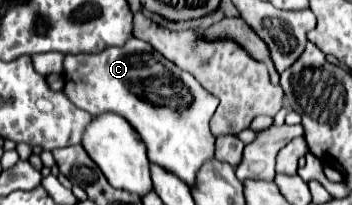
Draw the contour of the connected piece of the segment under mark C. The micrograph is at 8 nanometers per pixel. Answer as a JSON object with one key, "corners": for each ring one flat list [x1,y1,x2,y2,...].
{"corners":[[129,38,121,48,107,48,99,54,67,54,65,56,65,92,75,106,97,116,105,112,113,112,123,116,147,144,147,156,153,164,177,174,187,186,197,184,197,170,205,164,205,160,215,158,215,136,211,134,209,120,215,114,217,98,201,88,189,72,183,72,179,66,173,66,167,58,163,58,151,44]]}

